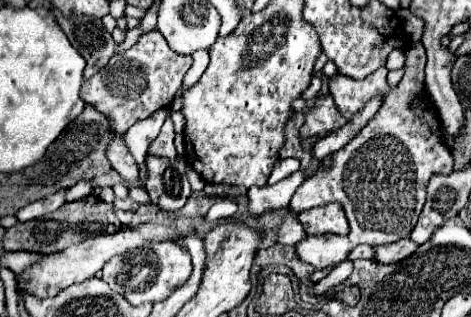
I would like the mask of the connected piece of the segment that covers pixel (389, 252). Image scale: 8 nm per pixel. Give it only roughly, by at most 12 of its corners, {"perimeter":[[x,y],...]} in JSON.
{"perimeter":[[411,238],[375,246],[377,262],[395,264],[417,250]]}

